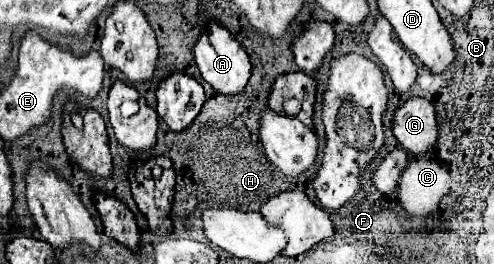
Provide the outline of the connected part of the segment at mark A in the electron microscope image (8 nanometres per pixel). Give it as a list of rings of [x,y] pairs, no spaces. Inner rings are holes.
[[[210,21],[208,29],[202,31],[202,35],[198,39],[200,41],[196,41],[196,45],[194,45],[194,61],[196,61],[204,81],[208,81],[218,93],[224,93],[224,95],[240,93],[240,89],[244,89],[244,85],[248,83],[248,77],[252,71],[252,65],[248,61],[246,51],[242,49],[242,45],[218,21]]]

